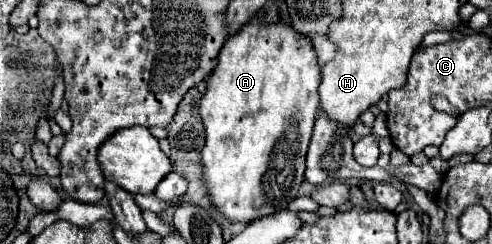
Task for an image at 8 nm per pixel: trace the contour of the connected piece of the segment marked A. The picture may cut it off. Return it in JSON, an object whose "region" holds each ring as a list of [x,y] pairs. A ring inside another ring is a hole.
{"region":[[[254,16],[248,26],[230,36],[222,46],[218,66],[208,80],[206,94],[198,108],[206,132],[206,144],[200,152],[202,180],[212,206],[230,222],[252,222],[264,214],[286,210],[298,196],[304,180],[304,158],[320,104],[320,66],[306,36],[296,34],[296,30],[284,22],[264,26],[264,22],[256,22],[256,18],[260,16]]]}

